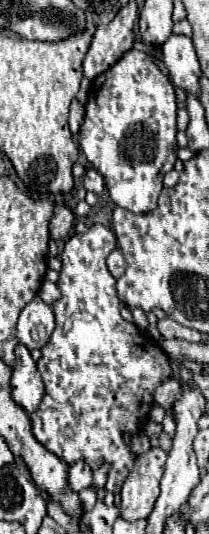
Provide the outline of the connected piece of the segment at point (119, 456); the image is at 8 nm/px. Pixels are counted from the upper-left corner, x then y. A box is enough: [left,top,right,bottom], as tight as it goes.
[30,224,172,494]

